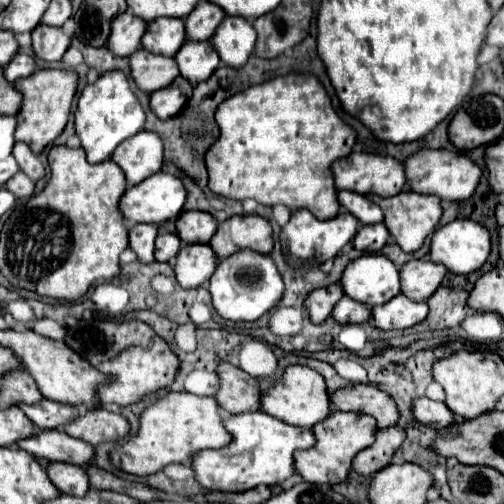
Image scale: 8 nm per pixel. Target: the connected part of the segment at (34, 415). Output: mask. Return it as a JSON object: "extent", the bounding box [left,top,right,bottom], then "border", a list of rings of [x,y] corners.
{"extent":[18,398,78,430],"border":[[[42,398],[36,404],[18,404],[18,406],[36,424],[38,430],[60,428],[60,424],[66,424],[68,420],[74,420],[78,416],[76,406],[48,398]]]}

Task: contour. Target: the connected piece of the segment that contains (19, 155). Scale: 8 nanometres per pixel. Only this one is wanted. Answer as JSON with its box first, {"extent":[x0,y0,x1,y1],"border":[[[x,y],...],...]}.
{"extent":[14,142,46,180],"border":[[[16,142],[14,146],[14,156],[16,156],[16,162],[20,166],[20,170],[30,176],[32,180],[40,180],[46,176],[46,168],[44,164],[40,162],[40,158],[30,150],[28,144],[24,142]]]}

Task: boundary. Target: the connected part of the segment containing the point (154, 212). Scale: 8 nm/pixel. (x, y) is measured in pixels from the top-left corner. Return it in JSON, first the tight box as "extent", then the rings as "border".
{"extent":[120,172,186,222],"border":[[[156,172],[138,186],[124,192],[120,200],[122,214],[128,222],[166,222],[182,212],[186,188],[182,180],[168,172]]]}

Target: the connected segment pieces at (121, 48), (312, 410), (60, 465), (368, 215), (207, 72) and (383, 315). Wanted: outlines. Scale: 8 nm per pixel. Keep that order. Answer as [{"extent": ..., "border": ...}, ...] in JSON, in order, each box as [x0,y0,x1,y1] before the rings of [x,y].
[{"extent":[108,10,146,56],"border":[[[126,10],[112,22],[112,36],[108,38],[108,48],[116,56],[130,56],[140,46],[140,38],[144,32],[146,22]]]},{"extent":[260,366,330,428],"border":[[[288,366],[278,380],[262,386],[260,402],[262,402],[262,410],[266,414],[272,414],[274,418],[278,418],[282,422],[288,422],[294,426],[304,426],[304,428],[310,428],[316,422],[326,420],[328,412],[330,412],[330,398],[326,392],[324,378],[308,366]]]},{"extent":[46,462,90,496],"border":[[[50,462],[46,466],[46,474],[50,482],[64,494],[84,496],[84,492],[90,488],[86,472],[80,466],[68,462]]]},{"extent":[338,190,384,224],"border":[[[340,190],[338,202],[342,208],[346,208],[350,214],[354,214],[360,220],[360,224],[378,224],[384,220],[380,206],[376,206],[362,194],[356,194],[350,190]]]},{"extent":[176,40,220,84],"border":[[[186,40],[180,52],[176,54],[176,62],[178,62],[180,74],[192,84],[198,84],[202,80],[208,80],[208,76],[212,76],[212,72],[220,62],[220,56],[210,40],[204,40],[204,42]]]},{"extent":[372,294,428,330],"border":[[[404,294],[394,296],[388,304],[372,308],[372,322],[380,330],[406,330],[428,316],[426,302],[412,302]]]}]

